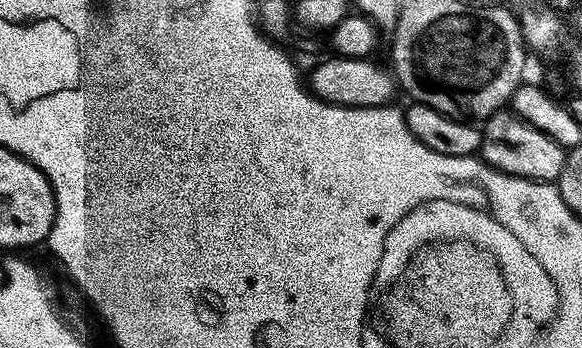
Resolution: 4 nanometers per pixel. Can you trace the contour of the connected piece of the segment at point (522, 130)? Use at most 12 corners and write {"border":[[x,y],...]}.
{"border":[[506,109],[485,120],[480,155],[506,175],[557,181],[566,151]]}

